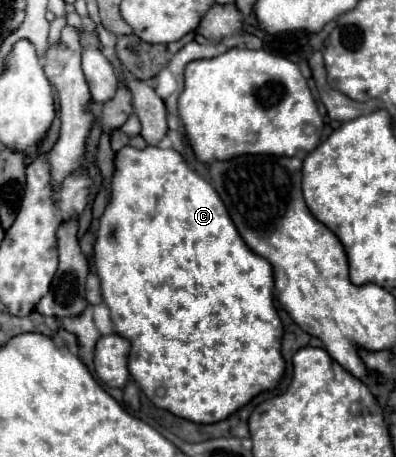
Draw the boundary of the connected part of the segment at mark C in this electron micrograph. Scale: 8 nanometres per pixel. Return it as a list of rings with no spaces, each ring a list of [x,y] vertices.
[[[123,146],[117,152],[115,174],[111,182],[111,202],[107,204],[101,216],[97,244],[94,245],[94,267],[101,278],[103,300],[109,306],[115,332],[131,342],[129,372],[139,384],[139,388],[143,390],[143,394],[155,406],[165,408],[173,412],[175,416],[191,420],[195,424],[215,424],[235,414],[239,408],[249,404],[257,394],[277,388],[277,384],[283,380],[283,374],[285,374],[285,360],[281,356],[283,326],[273,306],[271,264],[247,248],[243,238],[239,238],[239,232],[235,230],[235,224],[231,222],[223,200],[219,198],[219,194],[215,194],[215,188],[203,176],[199,176],[193,168],[189,168],[177,150],[173,148],[163,150],[157,146],[147,146],[145,150],[137,150],[133,146]]]

